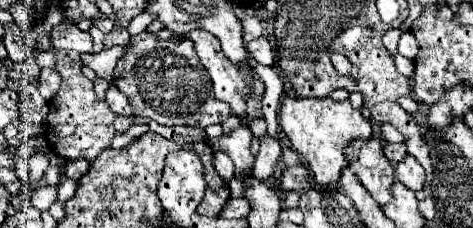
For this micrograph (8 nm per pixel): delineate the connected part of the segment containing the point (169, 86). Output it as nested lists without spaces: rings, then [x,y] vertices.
[[[148,32],[130,38],[128,52],[114,68],[114,84],[126,94],[134,112],[158,124],[206,128],[216,124],[216,118],[230,116],[230,108],[214,98],[210,76],[206,76],[206,68],[202,68],[192,40],[170,44],[168,40],[156,40]]]

